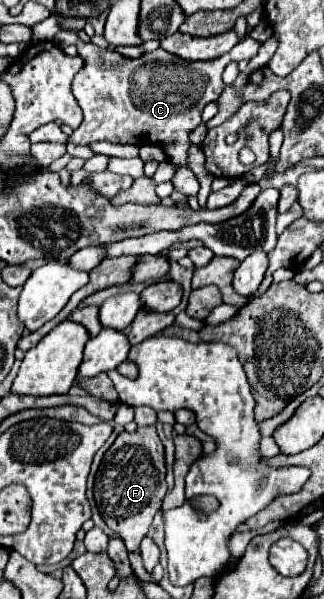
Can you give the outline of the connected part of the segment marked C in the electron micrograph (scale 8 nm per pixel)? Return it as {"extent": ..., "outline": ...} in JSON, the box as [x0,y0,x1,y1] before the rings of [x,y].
{"extent":[31,32,259,196],"outline":[[[57,32],[55,44],[59,48],[65,48],[69,44],[77,46],[77,52],[85,60],[83,70],[79,70],[73,78],[73,94],[83,106],[83,122],[73,132],[73,136],[65,135],[61,127],[54,122],[45,126],[39,126],[31,134],[31,142],[73,142],[81,146],[89,146],[97,140],[107,140],[115,144],[159,144],[167,150],[167,160],[175,166],[173,176],[173,188],[185,196],[193,194],[197,196],[199,182],[195,174],[187,166],[187,154],[189,154],[189,134],[201,124],[201,112],[209,102],[215,102],[221,92],[225,90],[225,84],[221,80],[221,74],[229,62],[239,60],[251,60],[257,50],[259,42],[253,38],[245,38],[239,42],[231,52],[225,56],[219,56],[215,60],[183,60],[175,54],[165,52],[163,48],[157,48],[155,52],[147,52],[139,58],[125,58],[109,48],[99,48],[95,44],[85,44],[75,32]]]}

